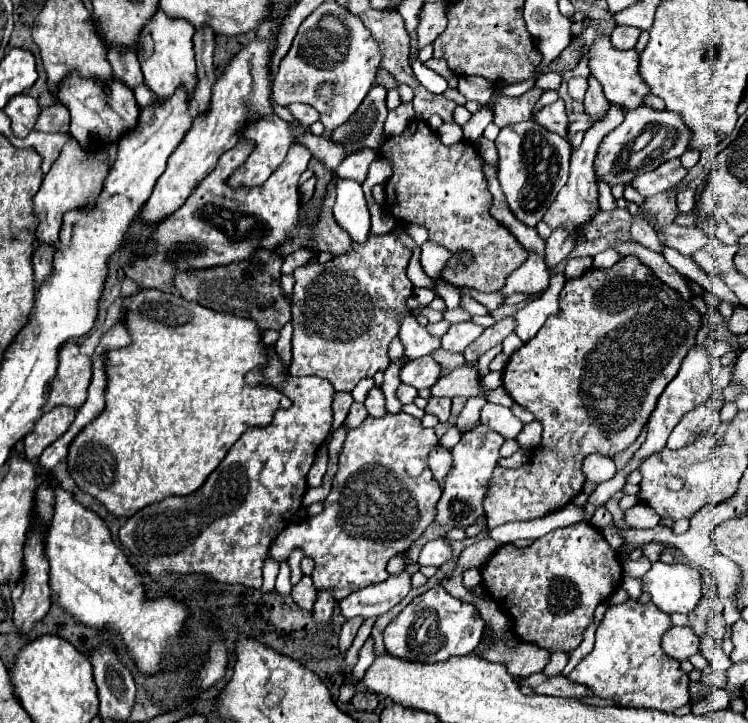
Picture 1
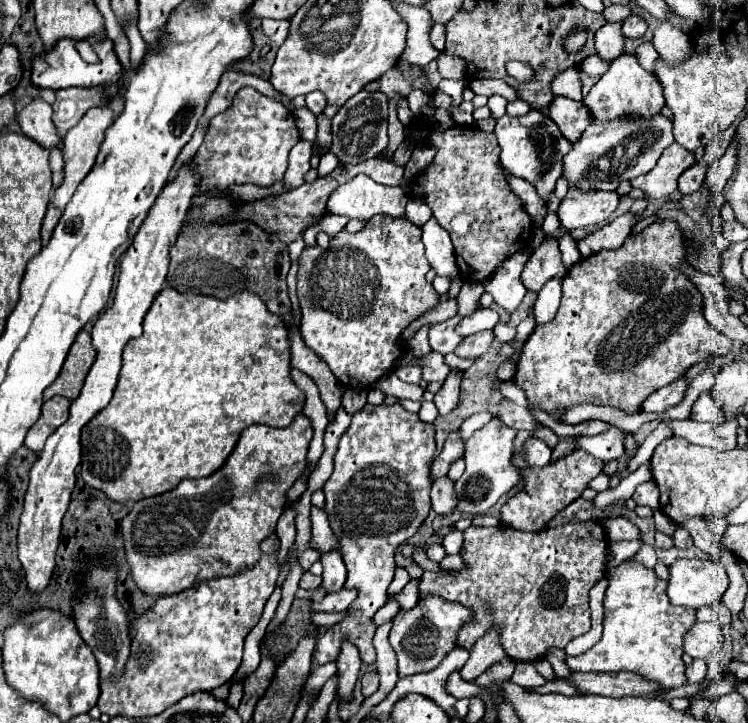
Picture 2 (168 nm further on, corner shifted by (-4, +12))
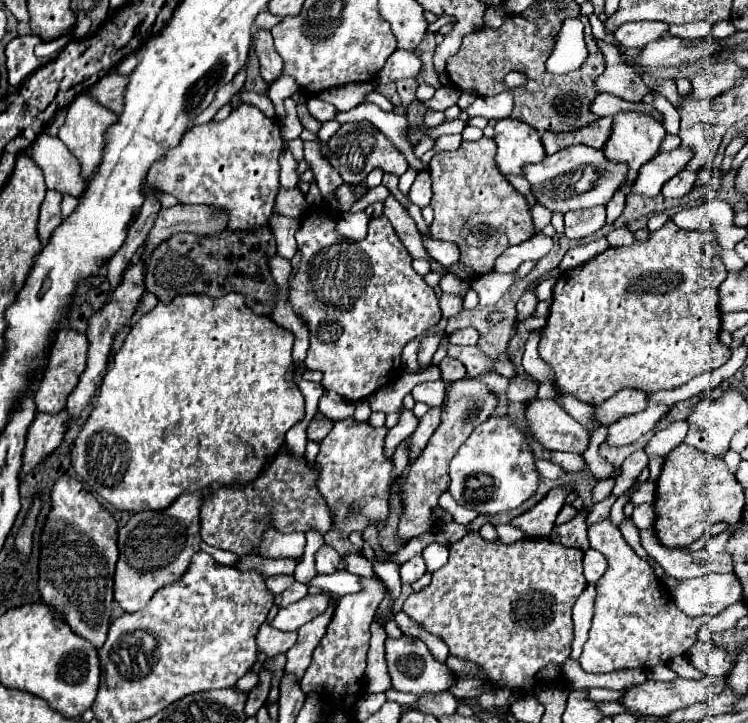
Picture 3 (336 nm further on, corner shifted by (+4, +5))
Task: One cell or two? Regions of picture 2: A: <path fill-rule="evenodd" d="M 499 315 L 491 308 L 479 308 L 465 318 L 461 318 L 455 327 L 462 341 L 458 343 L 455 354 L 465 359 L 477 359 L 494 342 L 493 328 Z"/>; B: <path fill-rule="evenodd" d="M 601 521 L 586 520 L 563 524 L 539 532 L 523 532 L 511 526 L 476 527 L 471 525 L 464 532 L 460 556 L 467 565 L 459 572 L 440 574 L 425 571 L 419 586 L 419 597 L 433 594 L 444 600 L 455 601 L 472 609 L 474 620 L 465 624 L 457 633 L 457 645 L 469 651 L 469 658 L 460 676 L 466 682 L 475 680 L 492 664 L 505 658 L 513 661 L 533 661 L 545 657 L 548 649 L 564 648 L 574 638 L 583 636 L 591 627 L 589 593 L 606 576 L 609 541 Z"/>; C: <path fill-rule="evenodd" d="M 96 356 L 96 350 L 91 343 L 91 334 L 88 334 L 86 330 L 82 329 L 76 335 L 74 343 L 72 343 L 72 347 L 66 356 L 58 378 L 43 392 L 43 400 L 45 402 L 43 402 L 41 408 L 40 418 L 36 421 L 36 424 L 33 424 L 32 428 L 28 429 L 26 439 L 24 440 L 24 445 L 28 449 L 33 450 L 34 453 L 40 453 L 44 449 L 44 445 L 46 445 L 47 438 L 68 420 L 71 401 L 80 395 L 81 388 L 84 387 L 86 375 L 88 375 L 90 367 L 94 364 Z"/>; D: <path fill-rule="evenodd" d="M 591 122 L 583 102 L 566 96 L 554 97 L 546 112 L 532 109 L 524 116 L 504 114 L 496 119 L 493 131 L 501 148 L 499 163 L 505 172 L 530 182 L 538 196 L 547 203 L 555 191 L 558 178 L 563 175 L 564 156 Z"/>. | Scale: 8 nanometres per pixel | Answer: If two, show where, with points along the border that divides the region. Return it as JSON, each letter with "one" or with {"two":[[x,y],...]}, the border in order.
{"A":{"two":[[492,330],[484,329],[462,337]]},"B":{"two":[[470,650],[485,631],[495,624],[500,629],[503,650],[509,657]]},"C":{"two":[[71,400],[56,394],[45,401]]},"D":{"two":[[546,112],[559,131],[572,143]]}}

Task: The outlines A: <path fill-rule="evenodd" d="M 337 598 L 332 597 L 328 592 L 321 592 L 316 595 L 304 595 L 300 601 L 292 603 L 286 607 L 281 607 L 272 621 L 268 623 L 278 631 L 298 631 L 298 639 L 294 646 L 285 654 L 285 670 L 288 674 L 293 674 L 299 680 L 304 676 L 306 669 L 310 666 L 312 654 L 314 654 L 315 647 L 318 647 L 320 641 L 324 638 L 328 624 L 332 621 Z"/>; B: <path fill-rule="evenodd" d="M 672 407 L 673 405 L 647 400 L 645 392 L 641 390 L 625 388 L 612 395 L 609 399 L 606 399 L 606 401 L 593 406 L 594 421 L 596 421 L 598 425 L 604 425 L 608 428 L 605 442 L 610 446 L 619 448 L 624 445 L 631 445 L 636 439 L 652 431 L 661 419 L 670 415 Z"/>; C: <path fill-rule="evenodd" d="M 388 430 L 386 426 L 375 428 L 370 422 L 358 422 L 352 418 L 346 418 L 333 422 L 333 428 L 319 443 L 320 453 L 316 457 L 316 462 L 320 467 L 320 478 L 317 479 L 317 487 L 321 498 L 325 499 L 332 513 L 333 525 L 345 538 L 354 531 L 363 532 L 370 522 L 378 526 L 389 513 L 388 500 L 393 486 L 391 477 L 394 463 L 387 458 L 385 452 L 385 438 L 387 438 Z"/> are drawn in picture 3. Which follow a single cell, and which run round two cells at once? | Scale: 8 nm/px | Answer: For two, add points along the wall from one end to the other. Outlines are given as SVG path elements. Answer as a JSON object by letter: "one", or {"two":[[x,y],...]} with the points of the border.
{"A":{"two":[[332,597],[325,610],[300,626],[297,630]]},"B":{"two":[[647,400],[645,407],[640,411],[623,415],[607,427]]},"C":"one"}

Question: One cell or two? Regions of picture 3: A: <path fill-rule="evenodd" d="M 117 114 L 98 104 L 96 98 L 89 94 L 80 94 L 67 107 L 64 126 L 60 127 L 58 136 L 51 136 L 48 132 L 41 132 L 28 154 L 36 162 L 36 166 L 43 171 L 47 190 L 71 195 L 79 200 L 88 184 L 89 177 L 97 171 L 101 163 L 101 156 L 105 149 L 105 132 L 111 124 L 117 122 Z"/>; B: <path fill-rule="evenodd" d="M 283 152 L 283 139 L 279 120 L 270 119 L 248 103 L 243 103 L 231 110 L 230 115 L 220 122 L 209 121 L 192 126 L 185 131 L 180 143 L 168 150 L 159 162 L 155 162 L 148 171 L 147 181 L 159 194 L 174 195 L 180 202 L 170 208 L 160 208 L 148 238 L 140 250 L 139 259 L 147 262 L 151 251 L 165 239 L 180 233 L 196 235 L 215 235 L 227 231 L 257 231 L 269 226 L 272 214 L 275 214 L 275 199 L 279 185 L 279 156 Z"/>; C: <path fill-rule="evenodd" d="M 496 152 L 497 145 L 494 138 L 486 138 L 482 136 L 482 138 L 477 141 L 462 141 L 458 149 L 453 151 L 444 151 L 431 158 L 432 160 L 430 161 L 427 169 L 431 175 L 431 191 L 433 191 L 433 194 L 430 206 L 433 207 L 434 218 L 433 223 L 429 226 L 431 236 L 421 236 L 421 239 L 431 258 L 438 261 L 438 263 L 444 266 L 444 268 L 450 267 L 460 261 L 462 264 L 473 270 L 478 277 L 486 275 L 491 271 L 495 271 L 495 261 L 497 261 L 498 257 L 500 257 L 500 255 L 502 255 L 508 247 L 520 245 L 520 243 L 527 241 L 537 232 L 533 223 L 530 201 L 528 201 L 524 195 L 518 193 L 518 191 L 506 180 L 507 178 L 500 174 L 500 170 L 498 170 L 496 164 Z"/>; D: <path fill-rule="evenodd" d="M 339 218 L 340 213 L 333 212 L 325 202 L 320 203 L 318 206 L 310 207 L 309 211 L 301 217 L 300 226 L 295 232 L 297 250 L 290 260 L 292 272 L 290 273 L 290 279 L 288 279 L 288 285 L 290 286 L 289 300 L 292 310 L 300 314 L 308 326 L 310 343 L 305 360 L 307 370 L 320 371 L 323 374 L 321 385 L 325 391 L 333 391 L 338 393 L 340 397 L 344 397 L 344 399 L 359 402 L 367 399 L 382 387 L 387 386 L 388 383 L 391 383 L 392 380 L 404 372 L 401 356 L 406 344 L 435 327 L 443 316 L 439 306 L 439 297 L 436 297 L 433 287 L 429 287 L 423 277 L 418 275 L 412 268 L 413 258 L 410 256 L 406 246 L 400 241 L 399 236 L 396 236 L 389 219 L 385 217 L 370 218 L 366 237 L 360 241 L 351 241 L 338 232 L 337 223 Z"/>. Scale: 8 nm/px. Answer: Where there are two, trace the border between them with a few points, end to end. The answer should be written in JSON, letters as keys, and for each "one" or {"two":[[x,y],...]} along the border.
{"A":{"two":[[57,137],[79,162],[80,173],[88,178]]},"B":{"two":[[180,204],[204,204],[219,209],[227,219],[226,229]]},"C":{"two":[[431,236],[432,239],[436,238],[452,242],[459,250],[459,260]]},"D":"one"}

